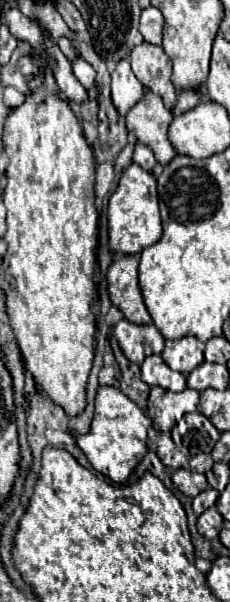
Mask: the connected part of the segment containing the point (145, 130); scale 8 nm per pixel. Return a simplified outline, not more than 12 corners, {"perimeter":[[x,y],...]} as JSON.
{"perimeter":[[145,90],[127,112],[127,130],[159,164],[177,154],[167,138],[173,120],[161,96]]}

